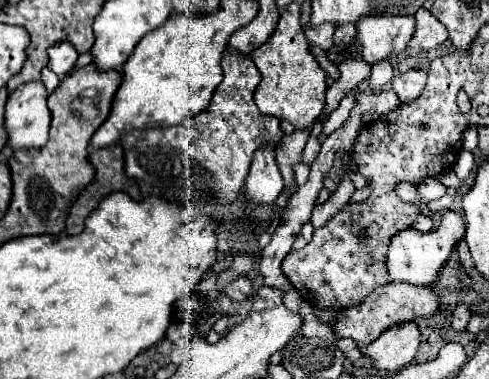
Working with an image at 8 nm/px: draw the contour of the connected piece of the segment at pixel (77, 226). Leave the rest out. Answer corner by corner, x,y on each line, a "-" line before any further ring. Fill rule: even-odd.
120,144
94,150
88,160
90,160
90,164
92,164
94,170
96,170
94,182
92,182
88,188
84,188
84,190
80,192
80,196
76,198
76,202
72,204
70,216
68,216
68,220
66,220
66,234
80,234
80,232
84,230
84,220
86,220
86,216
98,206
98,202
100,202
102,198
106,198
106,196
112,194
114,190
126,192
132,200
140,200
140,198
142,198
142,196
140,196
140,190
138,190
138,184
124,174
124,150
122,150

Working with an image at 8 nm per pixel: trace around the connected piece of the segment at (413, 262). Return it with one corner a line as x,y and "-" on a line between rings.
446,212
442,216
442,226
420,232
416,228
404,228
390,238
386,268
388,268
388,282
408,282
414,286
434,286
440,280
442,268
448,262
448,256
454,244
464,236
464,220
456,212

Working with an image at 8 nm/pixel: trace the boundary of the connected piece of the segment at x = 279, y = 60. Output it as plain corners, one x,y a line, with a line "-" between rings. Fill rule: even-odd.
288,4
282,10
272,38
252,54
252,60
262,74
262,82
254,92
256,106
268,116
290,122
296,130
312,130
326,106
326,72
318,66
310,52
308,40
300,26
298,4

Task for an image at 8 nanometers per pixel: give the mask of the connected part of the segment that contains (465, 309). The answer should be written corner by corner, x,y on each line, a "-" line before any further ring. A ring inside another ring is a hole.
460,302
452,312
452,328
454,330
466,330
468,320
470,320
470,306

